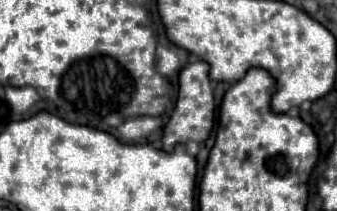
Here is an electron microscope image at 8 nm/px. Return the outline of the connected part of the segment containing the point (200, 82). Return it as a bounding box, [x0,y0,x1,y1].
[162,61,216,151]

